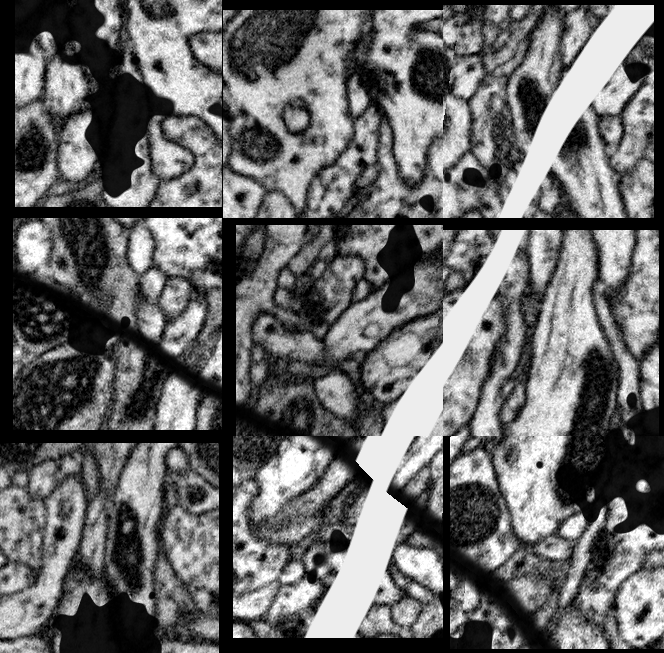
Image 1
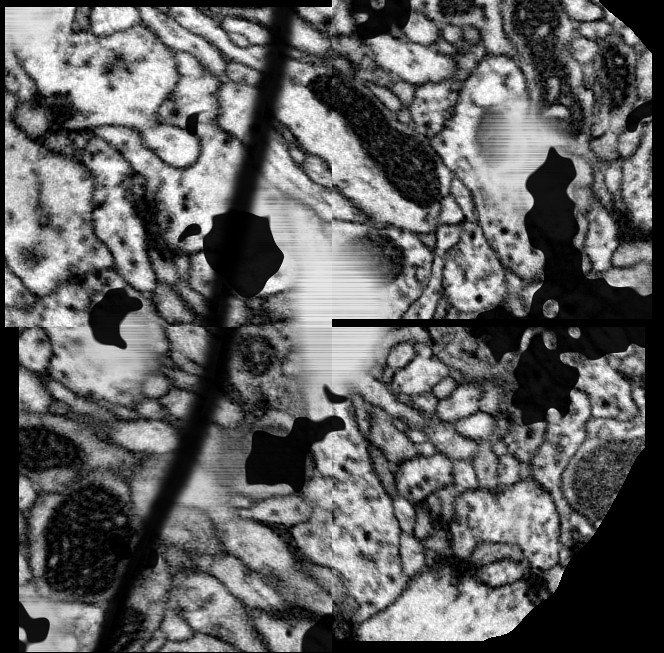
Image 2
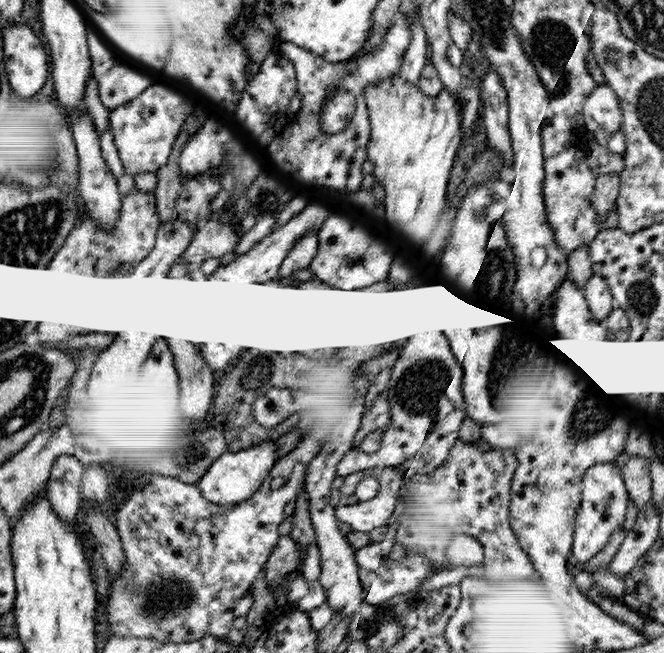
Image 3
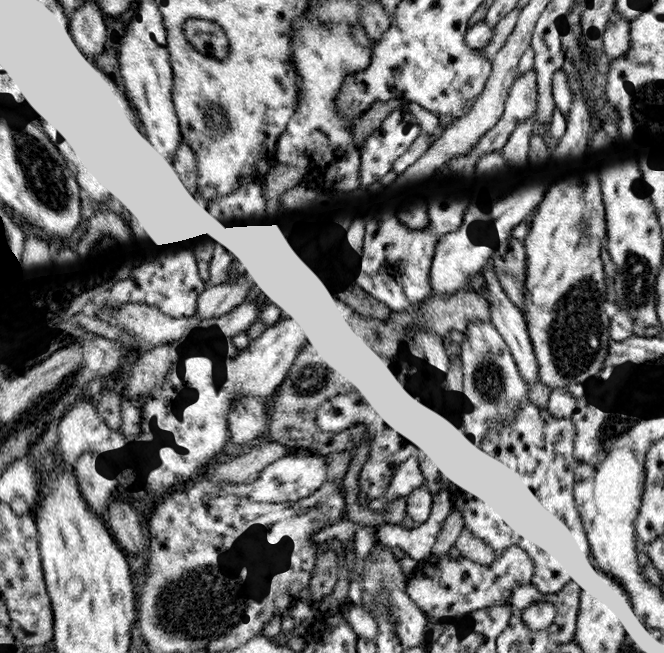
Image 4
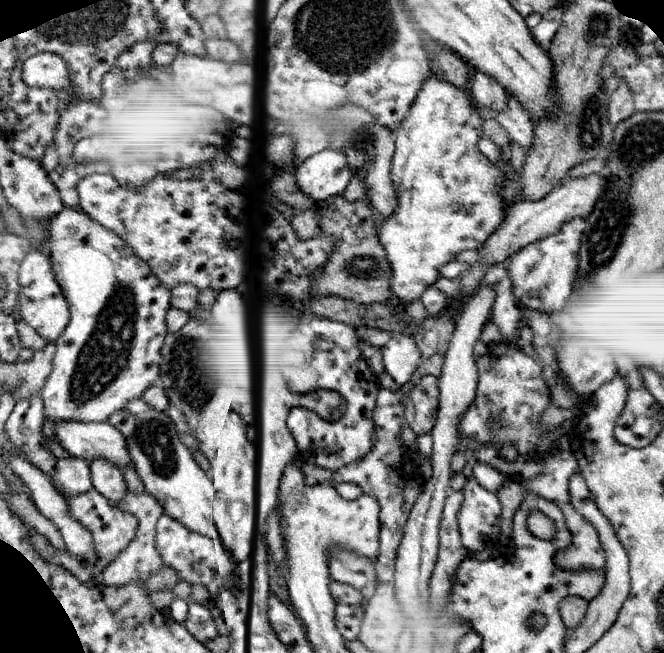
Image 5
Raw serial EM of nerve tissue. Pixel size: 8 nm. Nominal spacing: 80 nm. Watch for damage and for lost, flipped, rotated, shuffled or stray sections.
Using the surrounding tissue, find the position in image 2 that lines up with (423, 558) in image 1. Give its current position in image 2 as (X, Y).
(421, 421)

